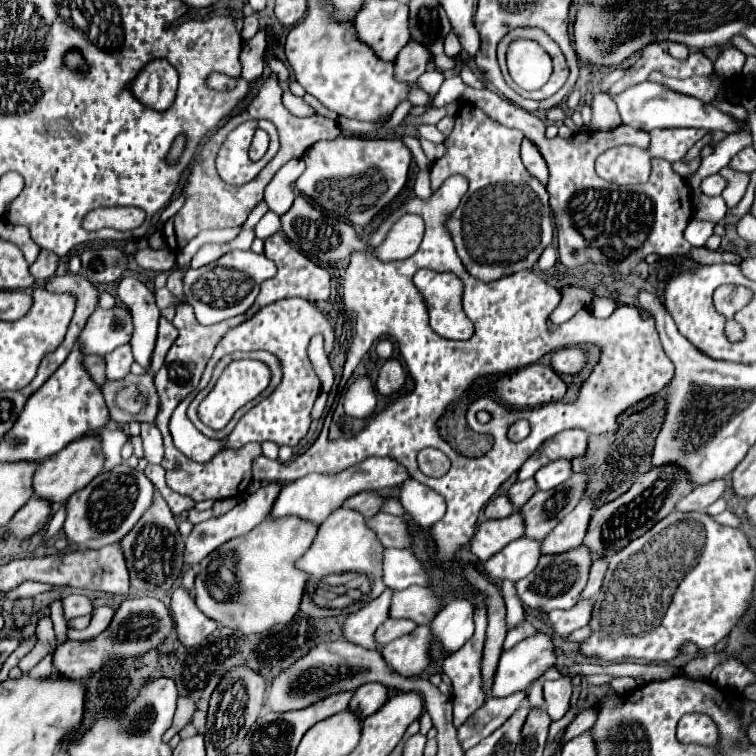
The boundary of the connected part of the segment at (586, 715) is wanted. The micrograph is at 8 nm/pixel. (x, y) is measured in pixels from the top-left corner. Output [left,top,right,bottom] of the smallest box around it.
[564,709,598,741]

